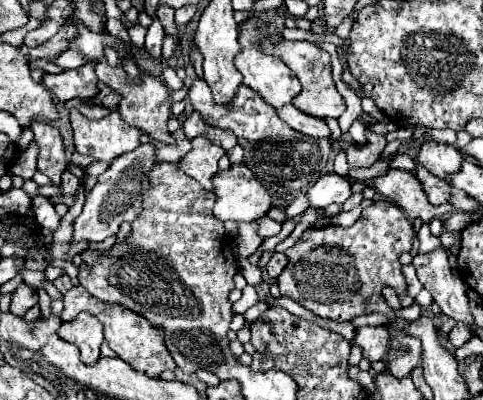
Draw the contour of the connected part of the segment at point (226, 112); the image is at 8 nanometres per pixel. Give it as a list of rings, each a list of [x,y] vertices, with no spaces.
[[[195,78],[191,84],[189,100],[193,108],[203,116],[203,120],[211,126],[231,130],[239,146],[245,150],[243,164],[253,170],[253,174],[263,182],[275,182],[289,190],[305,190],[317,182],[317,178],[325,172],[325,164],[331,152],[333,138],[313,138],[307,134],[301,134],[293,128],[289,128],[275,112],[273,106],[269,106],[259,94],[249,90],[247,86],[239,86],[233,102],[229,104],[217,104],[211,98],[209,84],[203,78]]]

